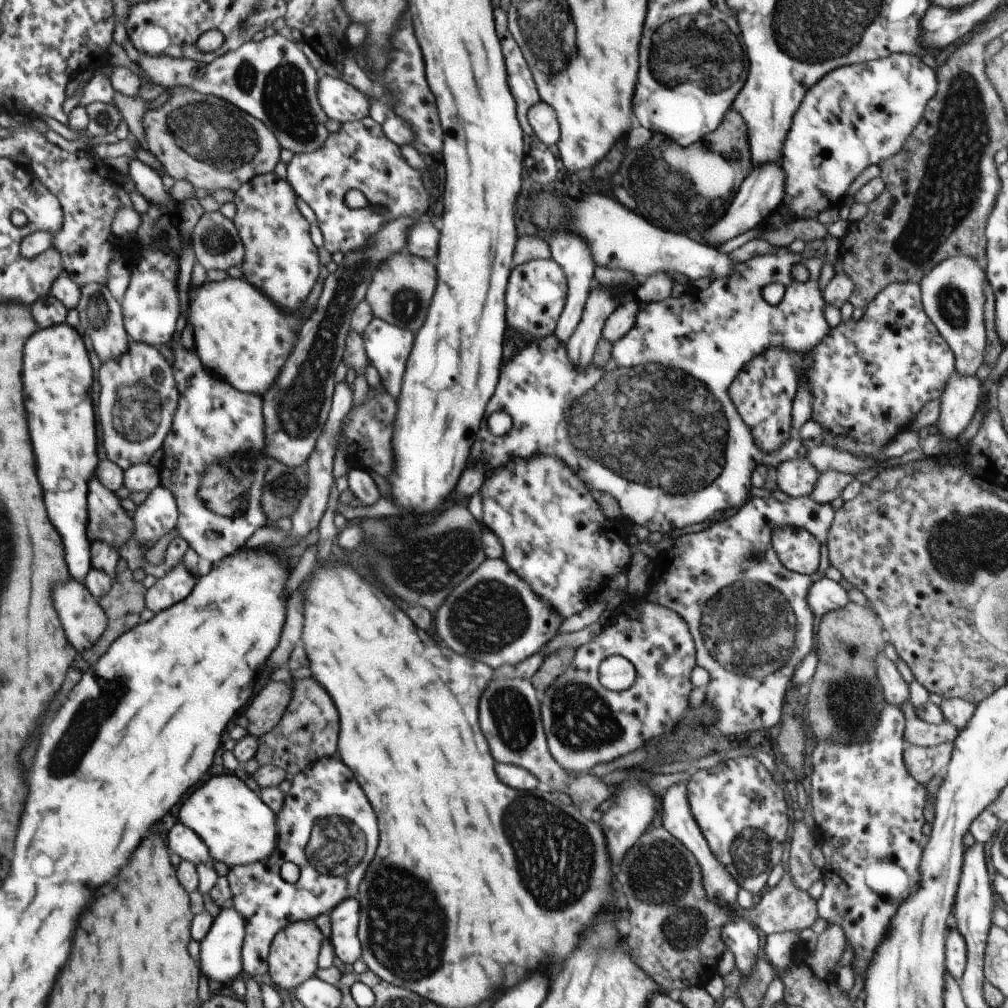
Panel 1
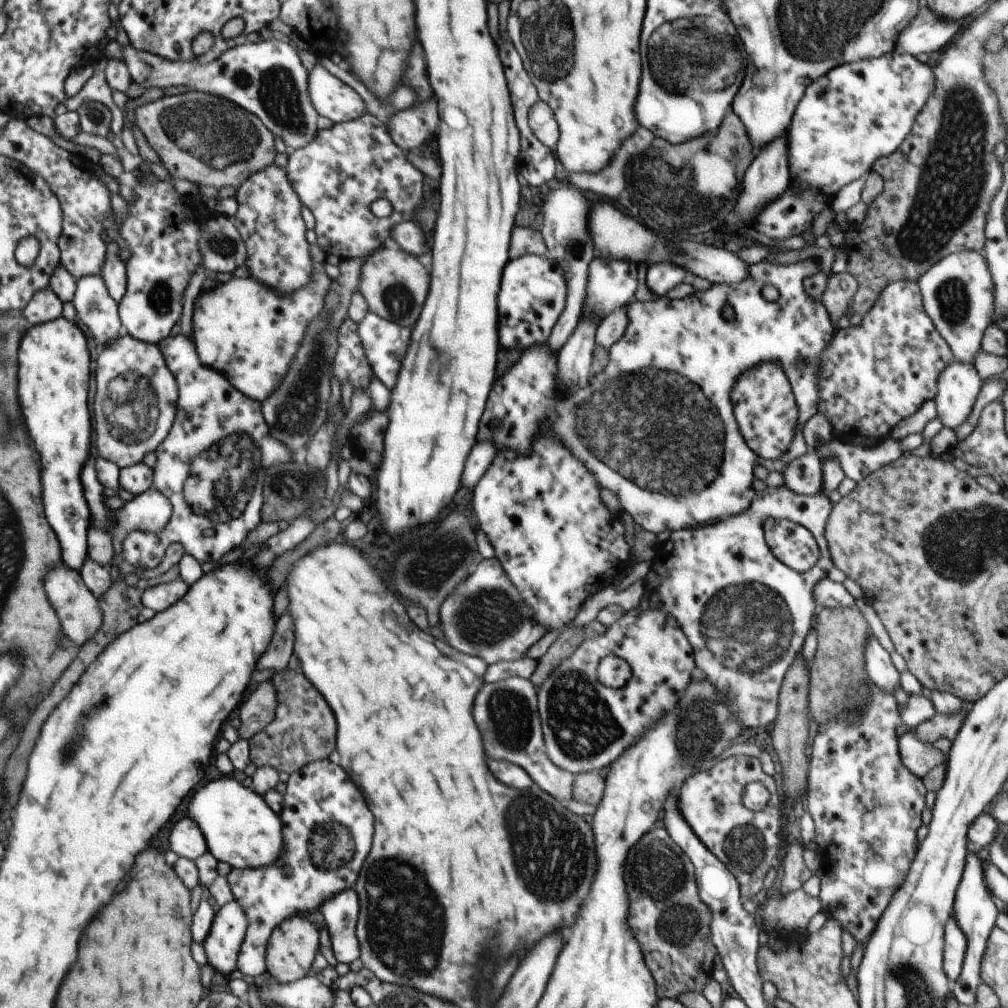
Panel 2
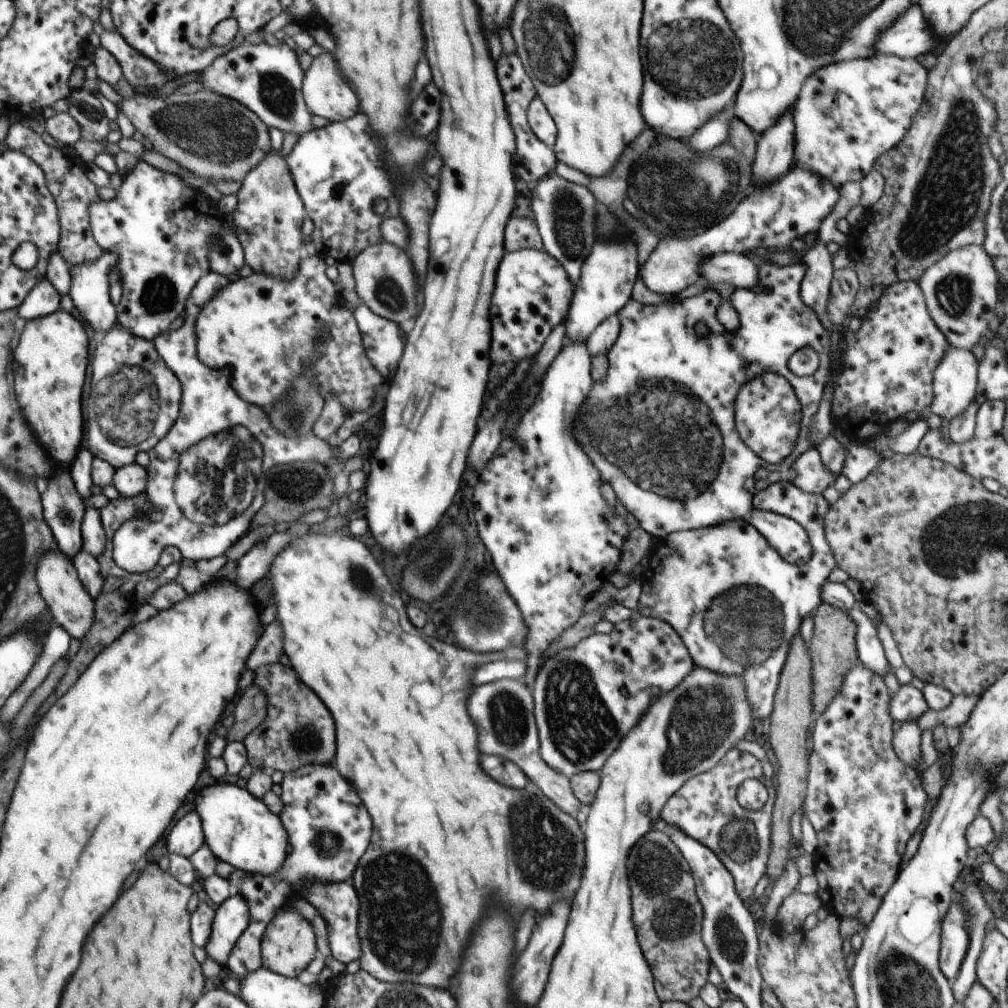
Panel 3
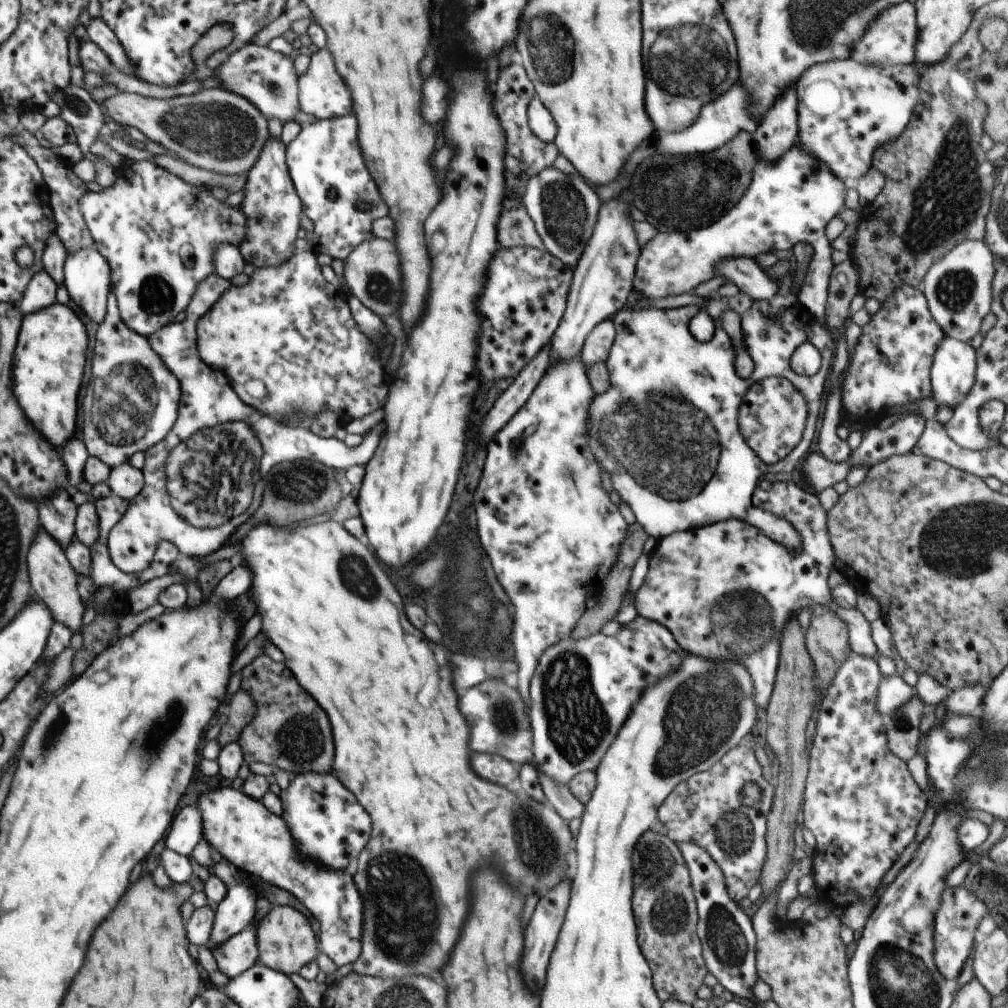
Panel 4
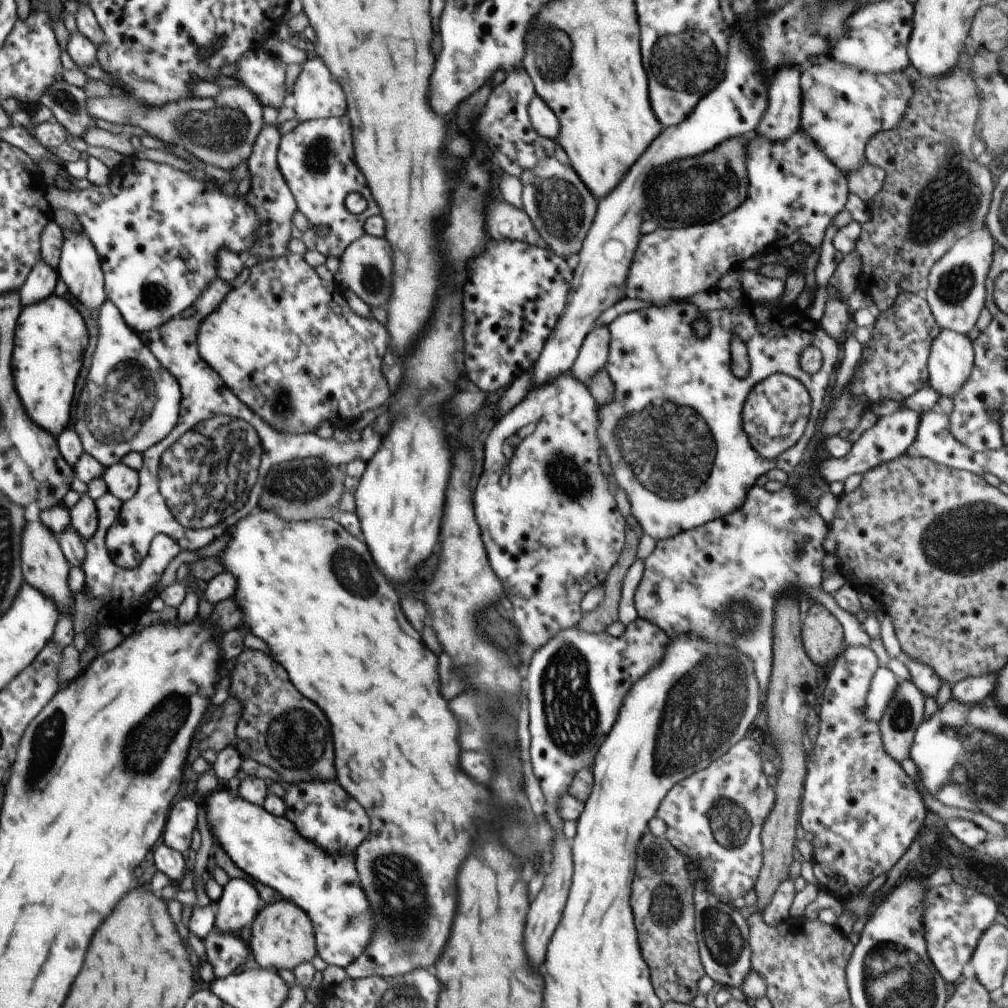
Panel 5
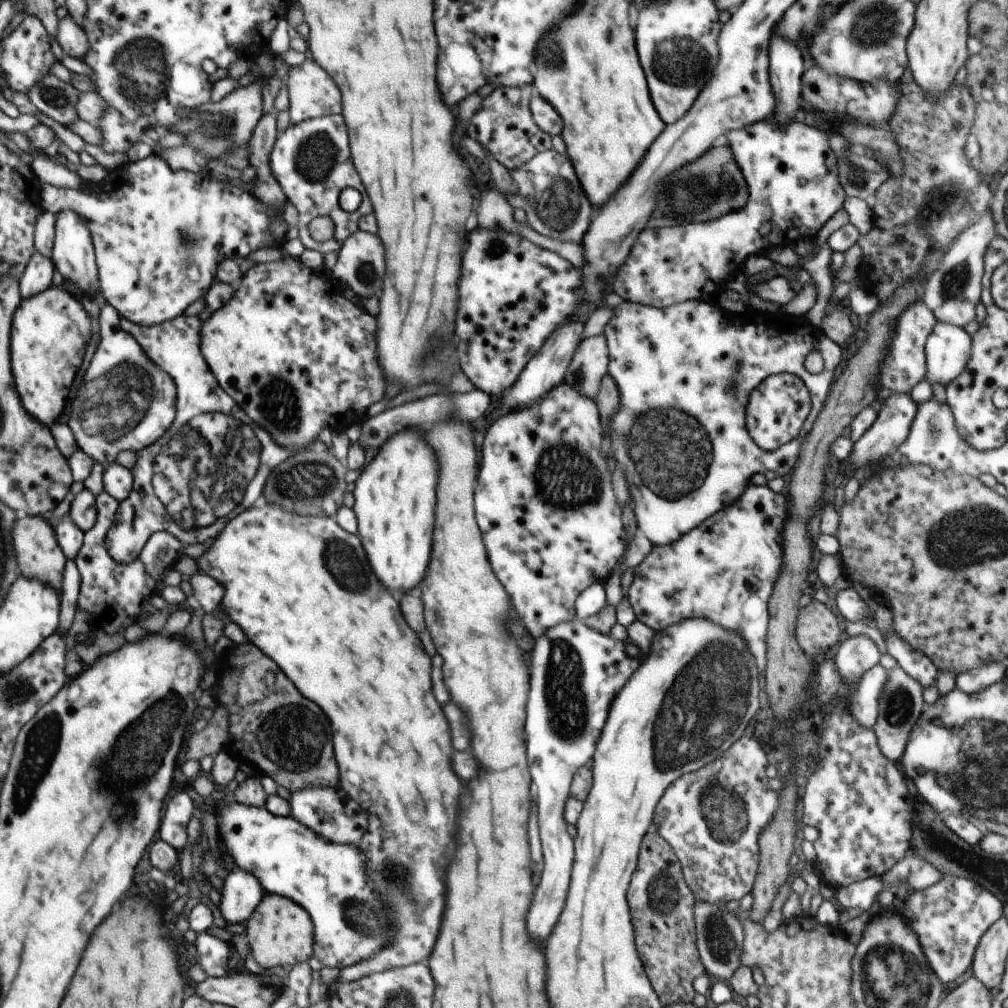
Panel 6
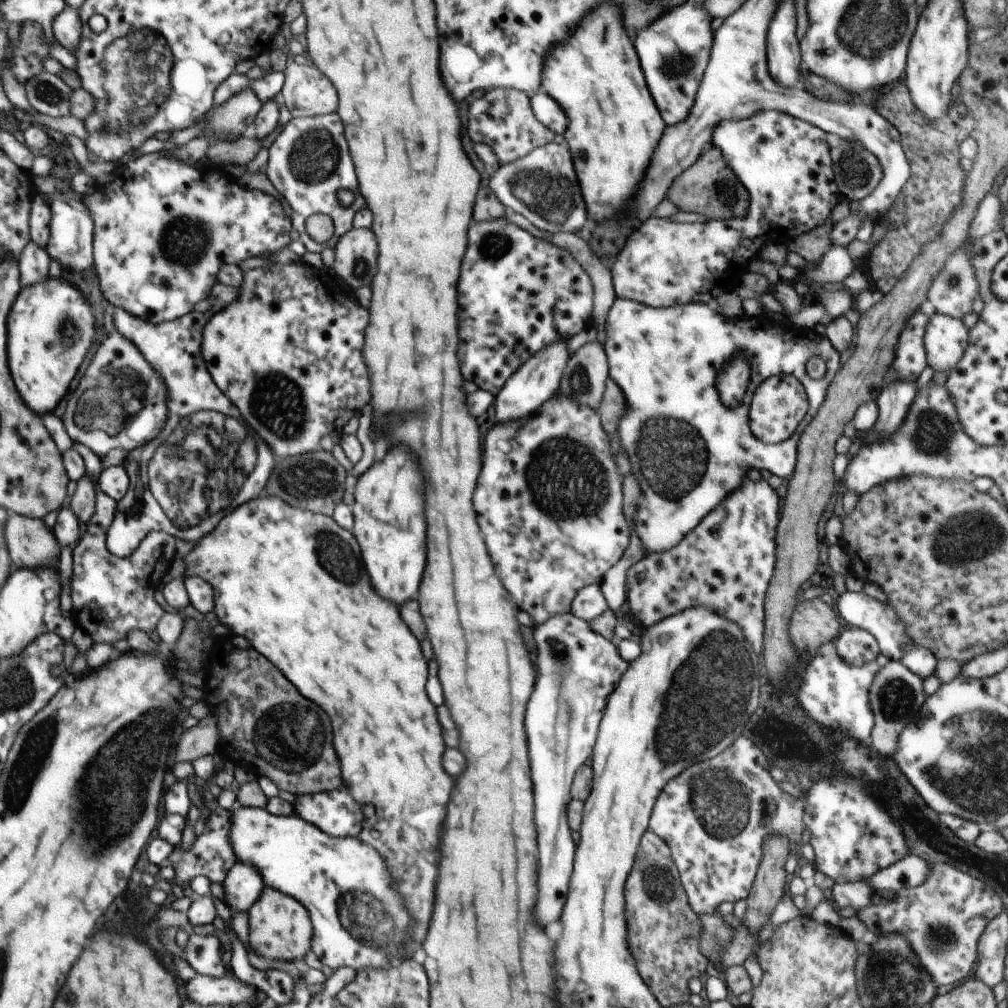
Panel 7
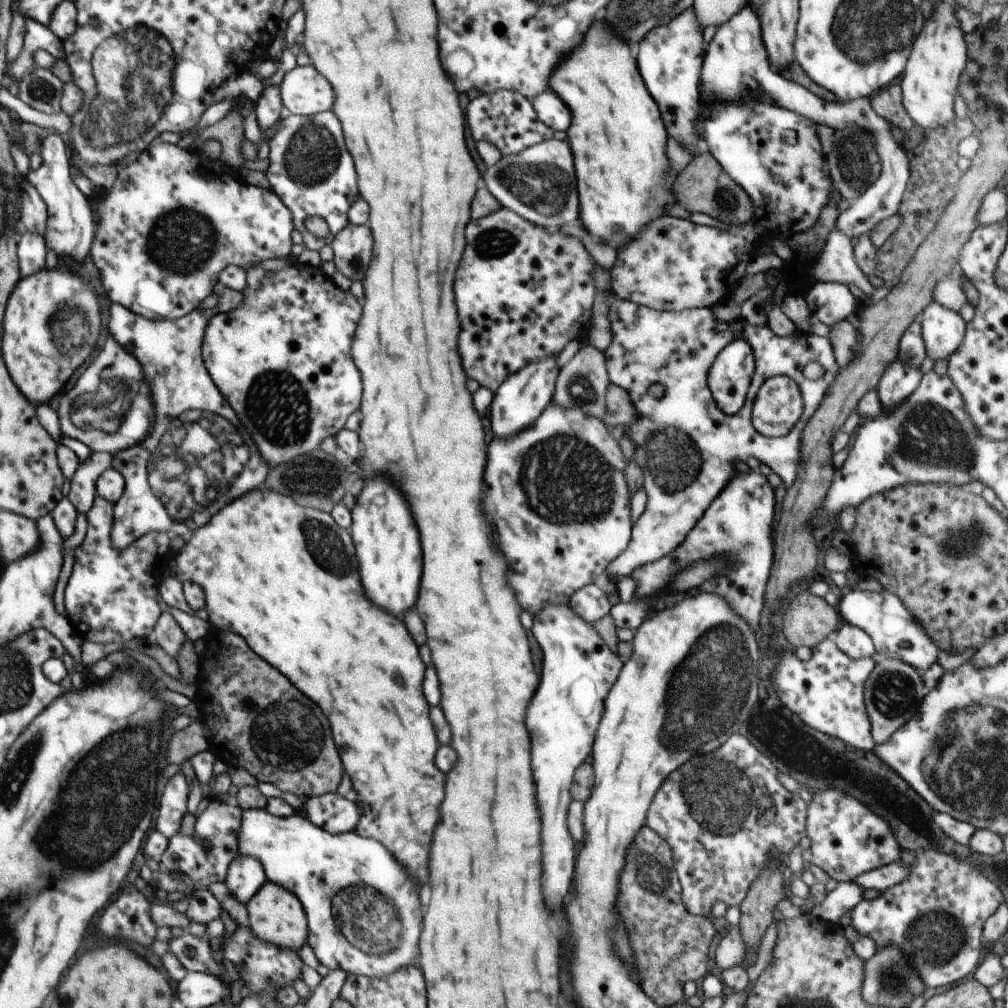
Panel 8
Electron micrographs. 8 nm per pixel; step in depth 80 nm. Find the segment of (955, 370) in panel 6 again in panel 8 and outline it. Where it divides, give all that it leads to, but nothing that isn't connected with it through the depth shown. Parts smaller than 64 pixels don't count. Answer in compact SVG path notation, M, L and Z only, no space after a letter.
M930 303L920 318L927 356L934 362L948 360L965 337L966 323L960 313Z

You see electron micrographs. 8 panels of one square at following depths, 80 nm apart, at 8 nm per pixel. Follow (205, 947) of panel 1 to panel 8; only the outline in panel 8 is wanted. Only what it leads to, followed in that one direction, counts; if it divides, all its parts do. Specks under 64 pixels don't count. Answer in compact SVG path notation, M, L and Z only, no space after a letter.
M239 854L230 863L224 883L227 884L232 896L246 906L247 902L266 881L266 875L260 861L254 857L245 857Z

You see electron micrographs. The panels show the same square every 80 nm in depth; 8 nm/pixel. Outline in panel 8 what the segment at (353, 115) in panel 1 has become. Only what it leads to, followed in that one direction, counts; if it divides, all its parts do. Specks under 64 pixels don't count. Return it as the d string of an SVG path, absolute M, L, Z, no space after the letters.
M312 64L296 65L282 75L283 81L278 87L283 106L292 115L312 116L333 110L334 90Z

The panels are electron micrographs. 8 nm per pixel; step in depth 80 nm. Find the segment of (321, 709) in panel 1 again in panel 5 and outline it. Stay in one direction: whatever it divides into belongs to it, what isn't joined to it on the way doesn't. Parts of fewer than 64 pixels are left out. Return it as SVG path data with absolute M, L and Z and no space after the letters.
M244 648L236 660L230 675L230 698L236 697L243 704L235 732L241 758L268 765L279 774L280 782L336 780L332 734L324 712L304 698L285 668L263 651Z

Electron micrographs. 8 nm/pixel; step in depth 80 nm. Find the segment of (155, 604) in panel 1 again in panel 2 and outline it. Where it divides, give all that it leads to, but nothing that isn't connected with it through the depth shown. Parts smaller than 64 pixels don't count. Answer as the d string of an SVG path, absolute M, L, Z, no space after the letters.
M182 577L167 583L161 583L142 592L141 601L146 608L154 612L166 611L174 603L185 598L190 592L190 586Z

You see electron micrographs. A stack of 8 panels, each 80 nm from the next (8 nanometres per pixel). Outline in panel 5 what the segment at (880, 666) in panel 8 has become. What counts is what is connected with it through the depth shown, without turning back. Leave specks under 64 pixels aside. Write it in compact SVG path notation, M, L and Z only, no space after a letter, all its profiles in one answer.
M900 680L900 686L889 702L888 708L885 708L882 718L879 720L879 729L886 752L899 763L905 758L910 757L910 749L914 742L917 728L925 720L924 701L925 696L912 681Z

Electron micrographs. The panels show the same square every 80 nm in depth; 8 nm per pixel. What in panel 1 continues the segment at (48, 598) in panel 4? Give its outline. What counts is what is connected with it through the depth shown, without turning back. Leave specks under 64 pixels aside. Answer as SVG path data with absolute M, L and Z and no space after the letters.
M69 578L68 582L56 588L56 608L60 608L60 620L64 620L67 639L80 654L106 630L105 610L77 580Z

